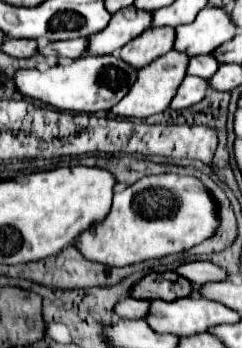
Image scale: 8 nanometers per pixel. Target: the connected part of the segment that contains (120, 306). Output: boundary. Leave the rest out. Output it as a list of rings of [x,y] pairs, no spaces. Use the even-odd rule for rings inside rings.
[[[127,297],[115,305],[113,313],[121,319],[141,319],[147,315],[147,309],[149,309],[149,301]]]

